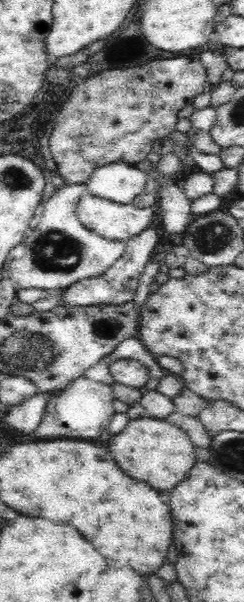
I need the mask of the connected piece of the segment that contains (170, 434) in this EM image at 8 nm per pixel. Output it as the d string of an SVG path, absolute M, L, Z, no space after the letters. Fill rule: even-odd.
M143 418L129 420L121 433L114 434L107 441L107 450L113 460L129 473L129 477L137 477L166 498L180 481L189 475L196 465L196 451L190 437L180 427L160 418Z

